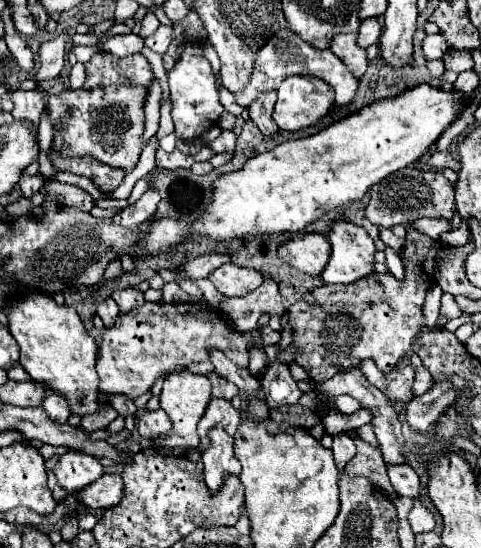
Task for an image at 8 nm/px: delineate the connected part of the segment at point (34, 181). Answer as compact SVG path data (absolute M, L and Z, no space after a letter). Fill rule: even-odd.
M22 172L22 176L20 176L20 188L22 188L22 194L26 196L26 198L32 198L32 194L34 192L38 192L42 186L44 186L44 178L40 176L40 174L36 174L36 176L30 176L30 174L26 174L26 172Z

